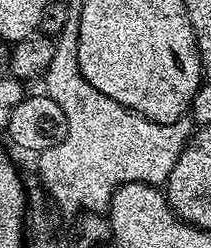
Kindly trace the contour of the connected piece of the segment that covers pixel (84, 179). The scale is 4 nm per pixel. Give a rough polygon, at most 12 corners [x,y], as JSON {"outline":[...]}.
{"outline":[[65,20],[41,77],[65,142],[38,153],[60,213],[103,214],[166,185],[193,135],[113,102],[81,74]]}

